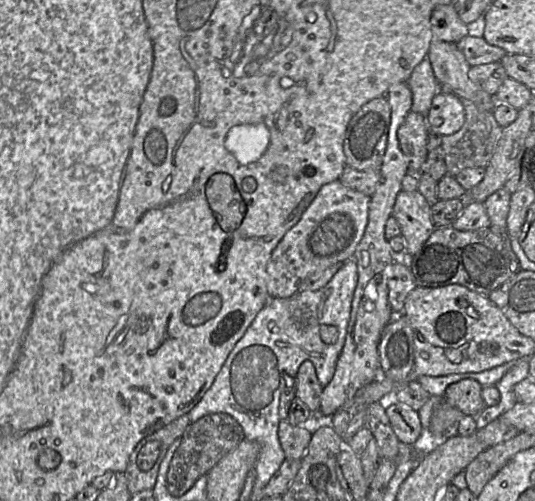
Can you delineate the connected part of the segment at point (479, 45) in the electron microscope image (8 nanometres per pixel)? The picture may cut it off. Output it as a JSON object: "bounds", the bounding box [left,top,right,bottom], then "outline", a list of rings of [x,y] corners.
{"bounds":[457,32,507,67],"outline":[[[480,32],[462,38],[457,46],[471,67],[500,62],[507,55],[504,49],[489,44]]]}

